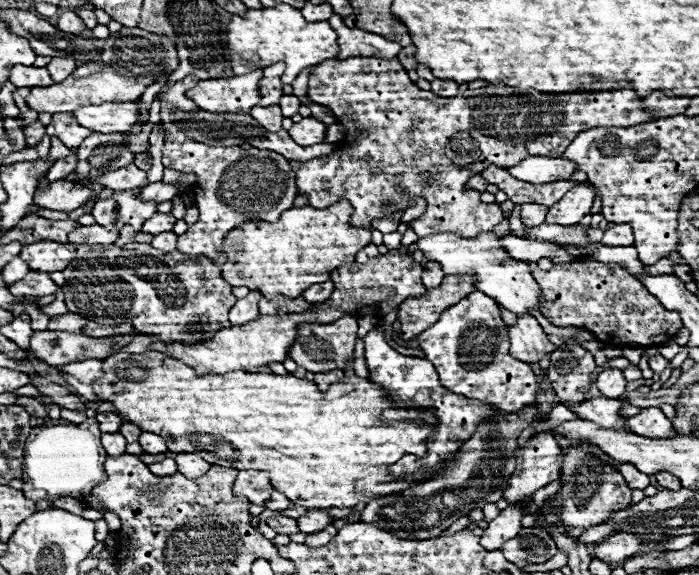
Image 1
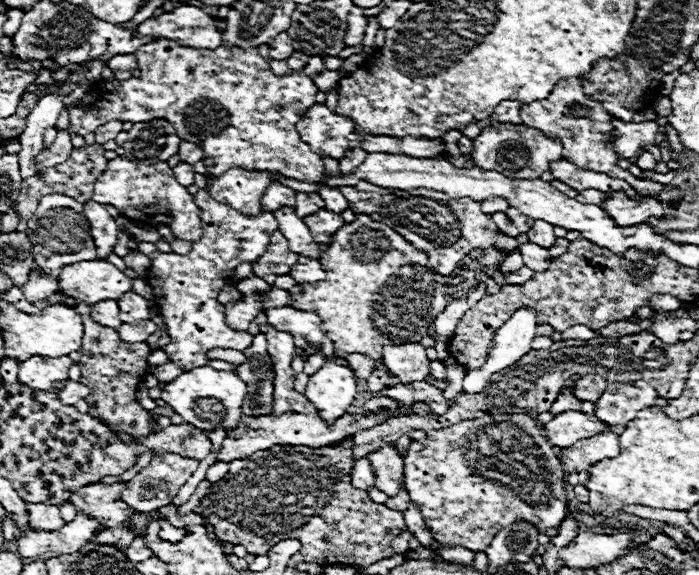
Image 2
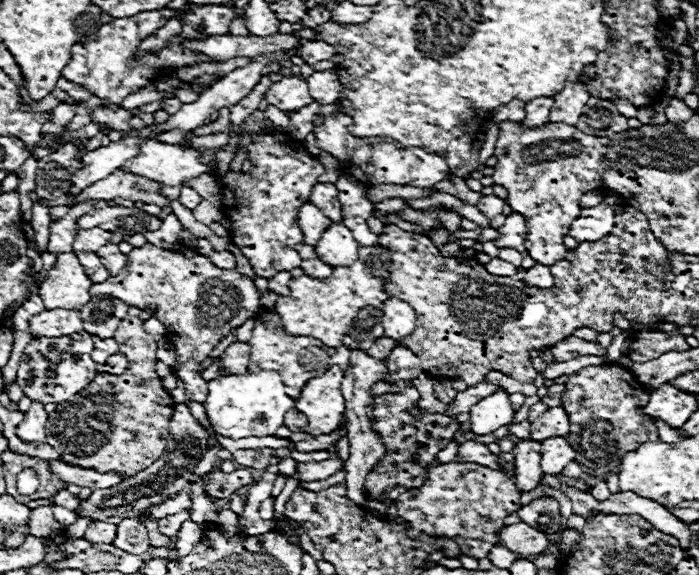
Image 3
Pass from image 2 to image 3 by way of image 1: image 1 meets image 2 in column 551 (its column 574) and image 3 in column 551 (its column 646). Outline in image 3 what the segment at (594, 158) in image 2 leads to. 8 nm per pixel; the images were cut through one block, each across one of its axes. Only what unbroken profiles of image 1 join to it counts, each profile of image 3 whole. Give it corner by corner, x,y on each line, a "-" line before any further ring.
580,82
566,84
554,96
554,106
550,110
550,122
562,122
562,124
576,126
588,98
590,98
590,94
586,92
584,84
580,84

